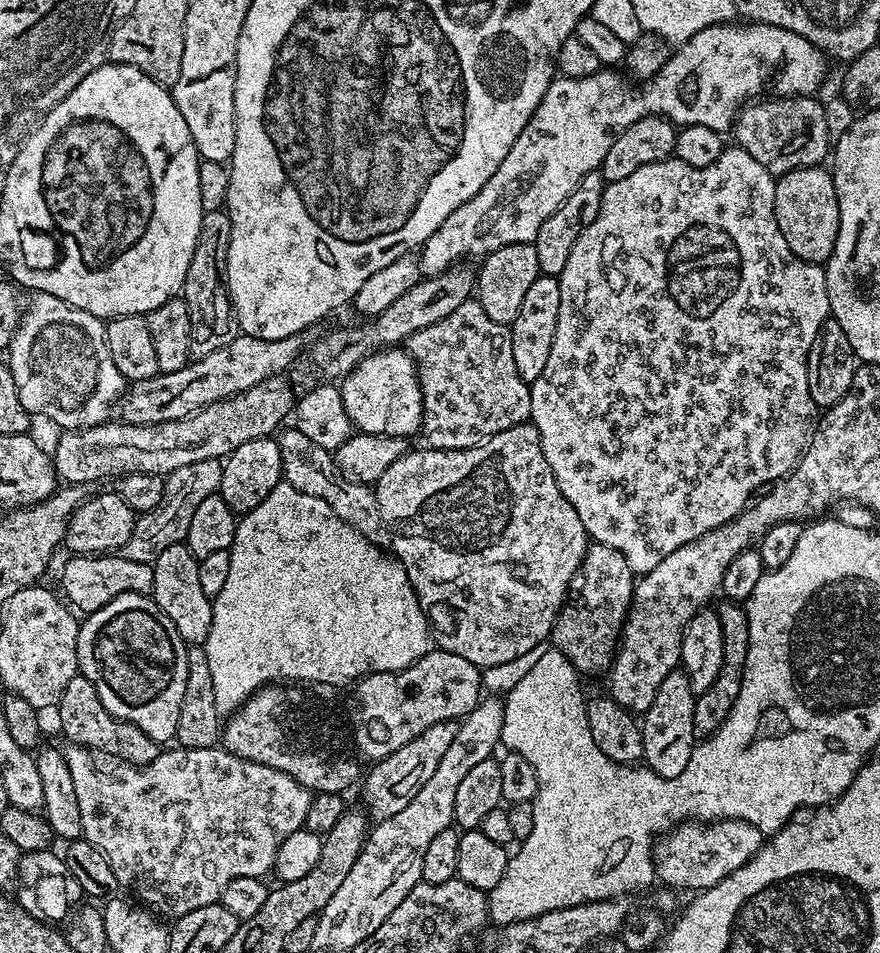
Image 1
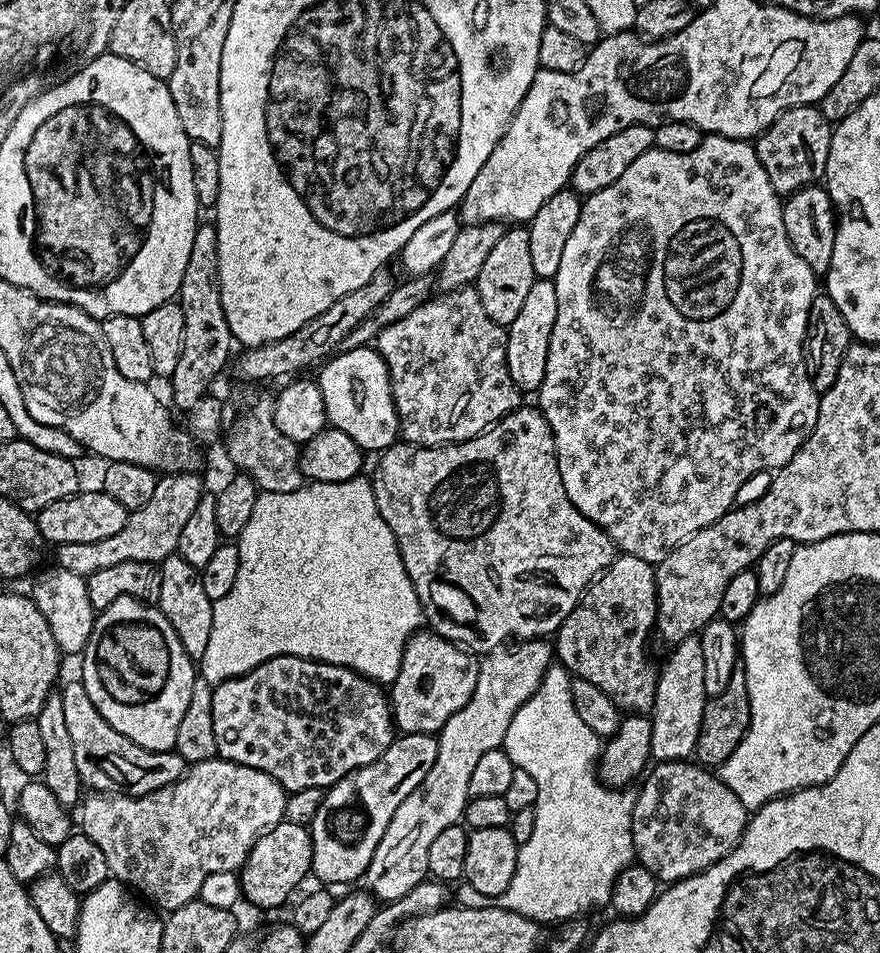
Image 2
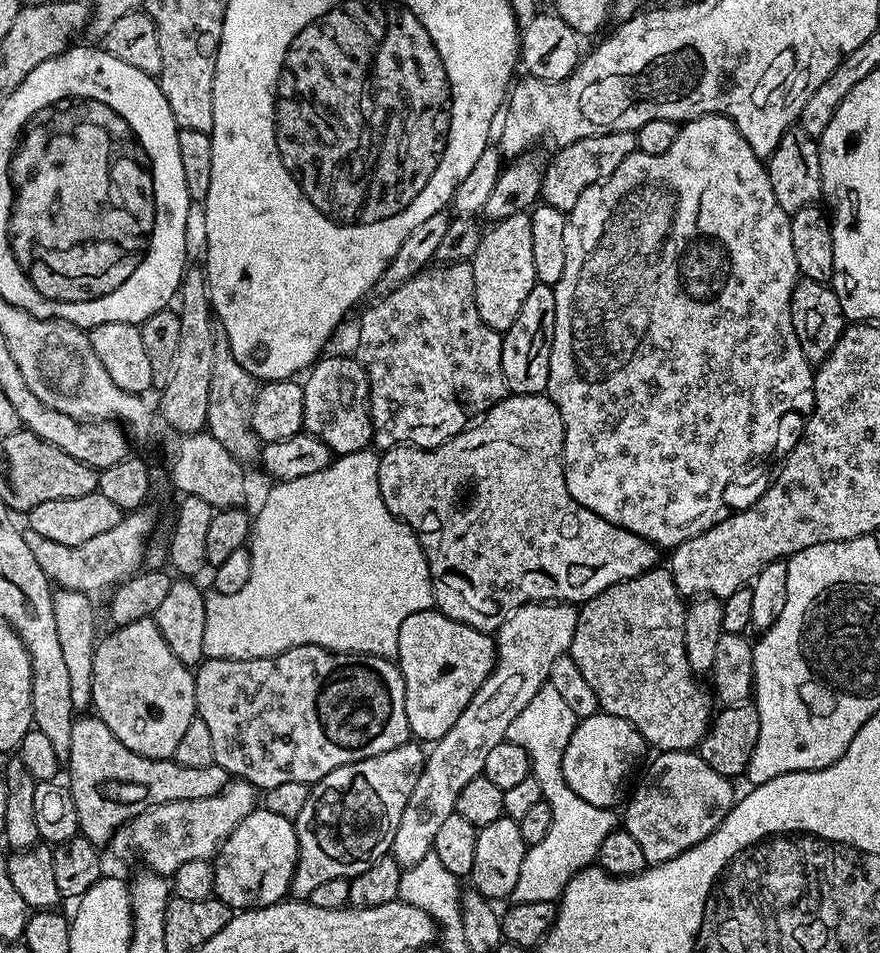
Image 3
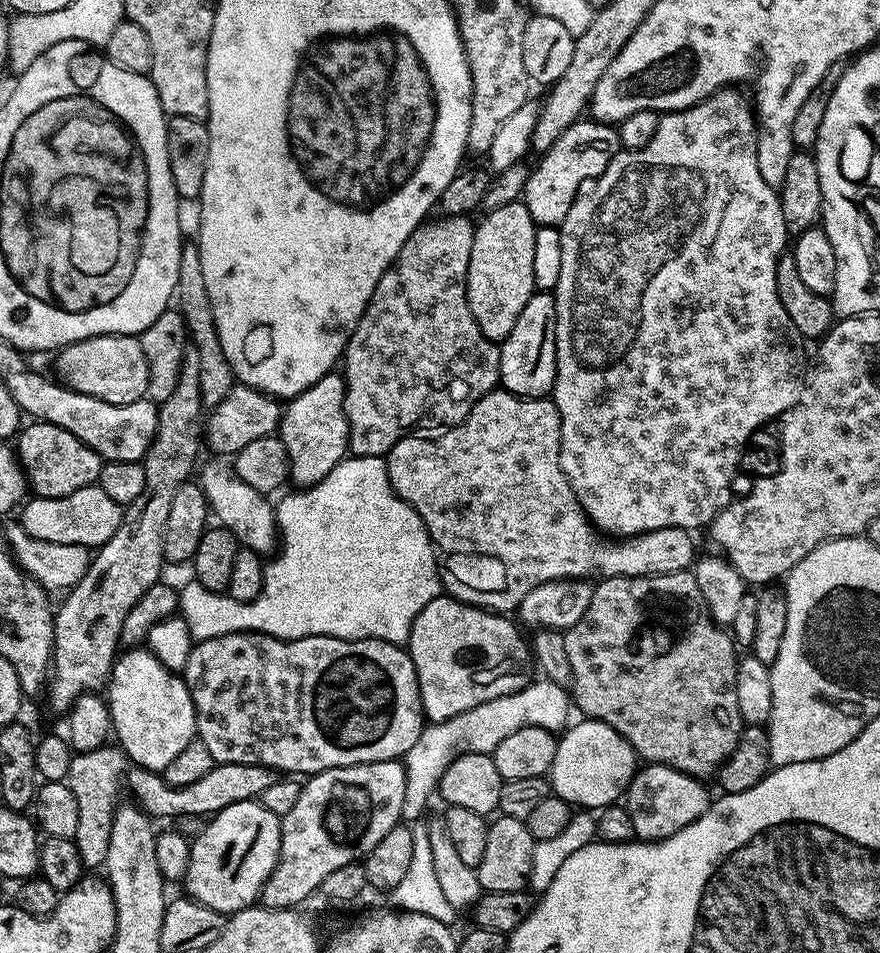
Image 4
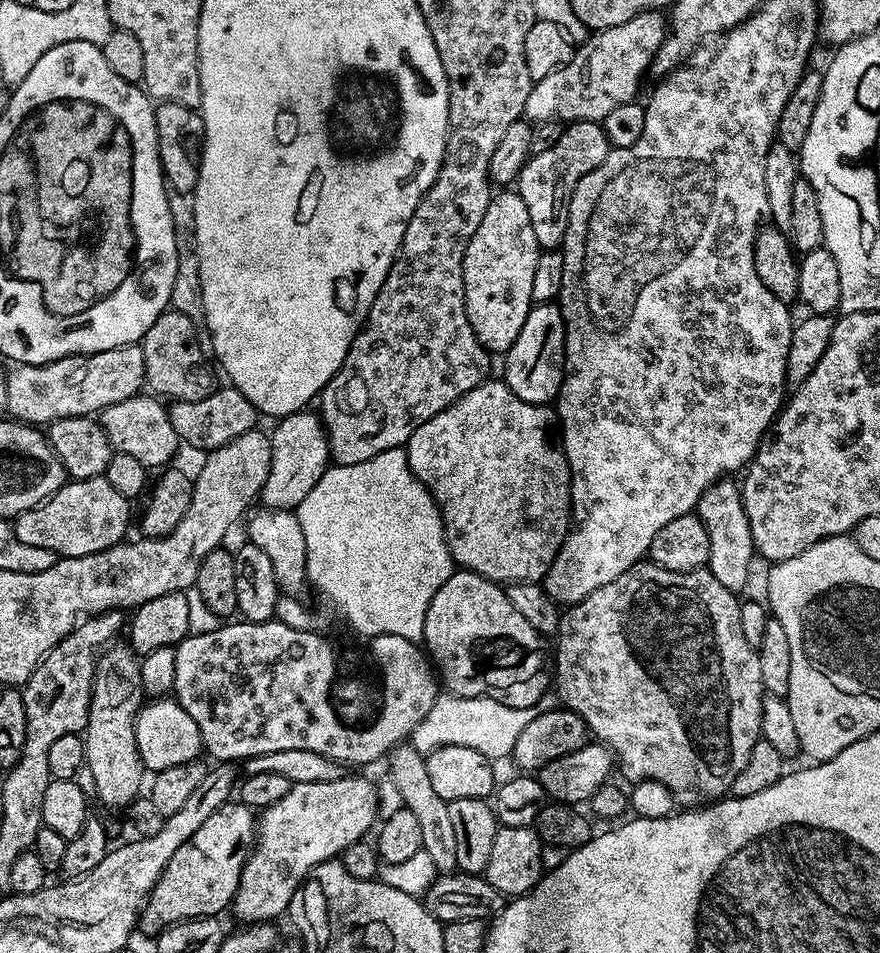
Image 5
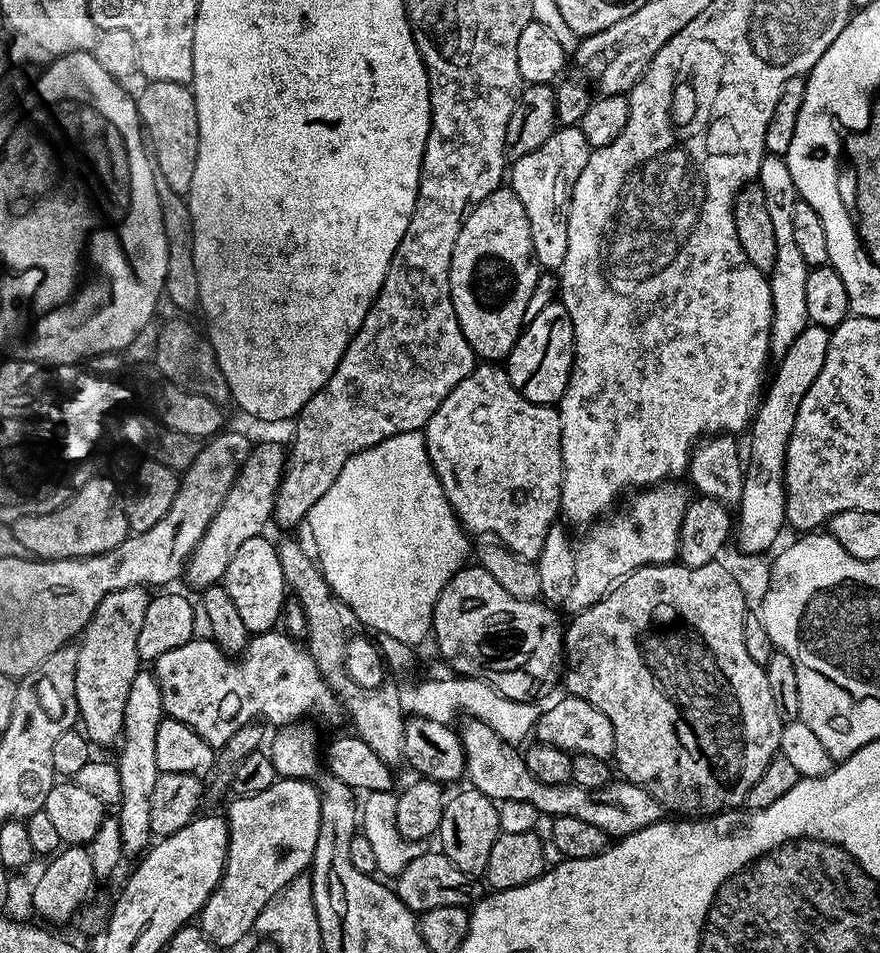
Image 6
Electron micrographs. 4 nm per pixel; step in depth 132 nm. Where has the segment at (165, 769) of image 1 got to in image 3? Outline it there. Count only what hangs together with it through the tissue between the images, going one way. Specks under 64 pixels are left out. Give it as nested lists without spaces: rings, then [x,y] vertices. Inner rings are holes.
[[[233,779],[214,798],[179,800],[148,808],[112,835],[110,851],[124,860],[137,856],[147,871],[168,878],[186,862],[215,857],[234,826],[253,812],[257,804],[257,789],[244,780]]]

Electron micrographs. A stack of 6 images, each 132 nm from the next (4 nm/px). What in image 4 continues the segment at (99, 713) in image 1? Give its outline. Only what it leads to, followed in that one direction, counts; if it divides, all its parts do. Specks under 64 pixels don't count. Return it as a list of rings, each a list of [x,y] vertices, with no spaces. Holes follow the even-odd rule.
[[[103,746],[89,752],[77,752],[73,755],[68,771],[67,785],[70,790],[74,790],[74,799],[78,802],[78,830],[75,834],[78,854],[82,854],[82,862],[85,869],[99,869],[106,862],[106,849],[110,847],[110,826],[114,822],[114,814],[121,803],[120,791],[124,788],[124,775],[127,774],[128,784],[132,787],[132,792],[137,796],[139,807],[145,809],[149,816],[159,818],[159,816],[204,816],[211,818],[217,812],[222,811],[226,806],[234,806],[234,802],[246,802],[255,800],[262,794],[262,790],[267,790],[269,786],[274,786],[274,782],[281,780],[281,773],[273,772],[266,766],[257,764],[216,764],[210,770],[210,774],[202,774],[198,782],[190,782],[190,786],[170,786],[163,775],[158,772],[151,772],[145,768],[130,767],[130,761],[119,747]]]

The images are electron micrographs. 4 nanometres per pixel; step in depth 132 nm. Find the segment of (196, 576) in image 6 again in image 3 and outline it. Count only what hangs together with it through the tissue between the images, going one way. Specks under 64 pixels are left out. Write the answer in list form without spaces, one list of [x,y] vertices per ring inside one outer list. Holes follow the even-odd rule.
[[[328,356],[316,361],[304,386],[304,427],[336,456],[365,451],[372,444],[372,419],[368,413],[368,375],[360,361],[348,356]]]

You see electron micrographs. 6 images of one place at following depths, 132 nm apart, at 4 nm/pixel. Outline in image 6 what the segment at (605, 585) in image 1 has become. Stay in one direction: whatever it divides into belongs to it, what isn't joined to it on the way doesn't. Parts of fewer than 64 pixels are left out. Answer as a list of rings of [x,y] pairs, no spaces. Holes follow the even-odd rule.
[[[673,562],[651,564],[634,570],[602,599],[594,602],[594,606],[583,608],[569,619],[572,621],[567,621],[562,653],[562,684],[568,687],[565,688],[567,695],[590,702],[590,706],[602,710],[602,714],[610,718],[616,743],[614,764],[619,775],[629,784],[645,788],[661,806],[672,811],[669,813],[684,818],[707,818],[715,816],[717,812],[739,809],[746,794],[750,794],[750,786],[762,778],[762,770],[766,770],[766,766],[770,766],[770,762],[779,753],[785,721],[781,720],[778,710],[774,710],[774,697],[770,694],[770,682],[766,682],[764,665],[754,662],[754,658],[750,658],[750,653],[746,651],[746,641],[742,638],[745,615],[742,591],[731,576],[728,566],[713,562],[691,568],[682,562]]]

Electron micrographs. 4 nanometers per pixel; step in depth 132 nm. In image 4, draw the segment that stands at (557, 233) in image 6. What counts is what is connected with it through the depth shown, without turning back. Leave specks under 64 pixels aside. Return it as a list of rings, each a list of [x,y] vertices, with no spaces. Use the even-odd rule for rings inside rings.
[[[581,118],[571,124],[562,134],[562,138],[558,138],[558,142],[554,142],[554,146],[550,146],[550,150],[543,153],[537,159],[540,161],[537,164],[535,162],[531,169],[529,180],[523,190],[522,203],[526,206],[526,210],[530,210],[532,221],[542,228],[555,228],[560,225],[566,218],[566,214],[570,214],[570,206],[576,195],[585,185],[595,180],[606,170],[608,163],[616,157],[619,151],[621,151],[620,133],[613,125],[601,124],[591,118]]]

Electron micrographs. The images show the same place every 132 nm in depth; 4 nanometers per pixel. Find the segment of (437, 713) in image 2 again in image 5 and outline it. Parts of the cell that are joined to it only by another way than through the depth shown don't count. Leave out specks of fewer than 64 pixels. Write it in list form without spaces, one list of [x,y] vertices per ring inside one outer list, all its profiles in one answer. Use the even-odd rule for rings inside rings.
[[[463,570],[453,571],[450,578],[446,578],[446,582],[442,582],[442,586],[438,590],[438,594],[434,594],[434,598],[430,598],[430,606],[426,610],[426,626],[424,627],[423,647],[426,649],[427,655],[430,657],[435,671],[438,673],[439,679],[442,681],[449,693],[455,696],[489,696],[498,702],[502,702],[506,706],[514,706],[515,708],[529,708],[534,706],[550,688],[550,672],[544,669],[544,663],[549,663],[550,656],[544,653],[545,637],[541,636],[538,630],[534,630],[534,626],[530,626],[530,622],[526,622],[526,618],[522,618],[522,614],[518,614],[518,610],[514,610],[514,602],[510,602],[507,591],[495,580],[487,580],[473,572],[465,572]]]

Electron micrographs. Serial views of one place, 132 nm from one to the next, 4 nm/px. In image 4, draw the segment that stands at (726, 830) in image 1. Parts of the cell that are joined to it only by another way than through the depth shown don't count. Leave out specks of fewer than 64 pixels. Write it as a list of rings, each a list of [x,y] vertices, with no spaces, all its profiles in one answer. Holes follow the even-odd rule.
[[[648,764],[641,767],[624,794],[624,805],[641,841],[664,840],[694,822],[708,808],[710,795],[697,777],[686,775],[665,764]]]

